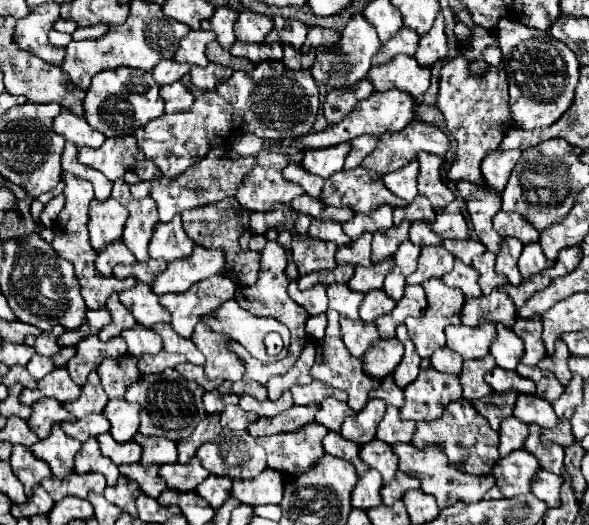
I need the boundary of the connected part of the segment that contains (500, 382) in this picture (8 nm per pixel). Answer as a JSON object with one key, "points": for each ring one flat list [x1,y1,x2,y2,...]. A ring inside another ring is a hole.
{"points":[[498,366,486,374,486,382,492,386,494,392,508,392,508,390,534,392,534,382,530,378,522,378,516,372,502,370]]}

